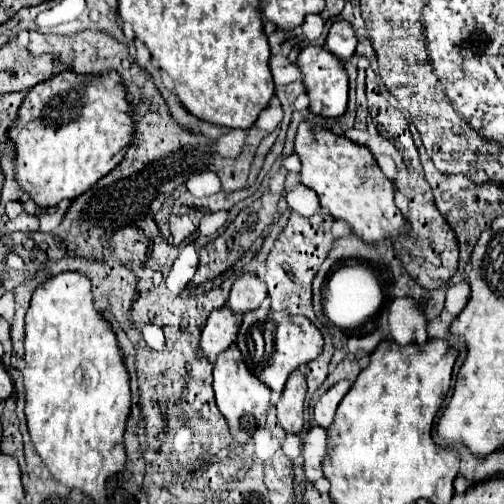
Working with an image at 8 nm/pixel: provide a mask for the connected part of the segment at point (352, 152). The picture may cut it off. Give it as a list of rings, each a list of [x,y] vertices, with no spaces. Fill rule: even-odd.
[[[302,122],[296,134],[296,154],[302,160],[300,178],[302,184],[312,188],[324,210],[336,220],[350,224],[352,232],[358,234],[366,244],[394,242],[400,236],[408,236],[408,220],[394,204],[392,182],[382,174],[376,158],[364,146],[354,144],[346,136],[338,136],[312,122]]]

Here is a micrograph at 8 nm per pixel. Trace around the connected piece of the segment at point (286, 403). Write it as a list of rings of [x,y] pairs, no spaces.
[[[294,370],[276,404],[278,422],[288,434],[300,434],[304,428],[304,396],[306,378],[300,374],[300,370]]]

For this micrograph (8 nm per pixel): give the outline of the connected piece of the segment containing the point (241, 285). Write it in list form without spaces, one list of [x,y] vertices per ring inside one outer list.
[[[244,274],[234,282],[226,306],[232,312],[246,314],[250,310],[256,310],[260,306],[260,302],[266,298],[266,294],[268,294],[268,290],[266,290],[264,282],[260,282],[256,276]]]

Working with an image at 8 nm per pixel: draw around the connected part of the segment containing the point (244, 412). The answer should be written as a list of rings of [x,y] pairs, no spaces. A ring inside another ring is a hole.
[[[236,344],[230,346],[224,354],[220,354],[214,364],[214,392],[216,392],[218,410],[226,418],[234,442],[246,444],[252,438],[254,430],[258,428],[258,416],[264,416],[268,412],[270,390],[266,384],[262,384],[258,378],[252,376]]]

